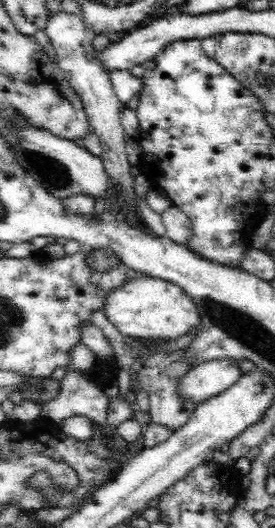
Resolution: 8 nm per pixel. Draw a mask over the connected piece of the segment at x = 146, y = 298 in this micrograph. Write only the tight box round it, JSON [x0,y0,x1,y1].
[100,273,200,340]

